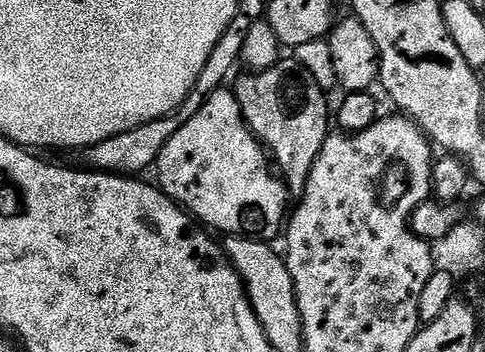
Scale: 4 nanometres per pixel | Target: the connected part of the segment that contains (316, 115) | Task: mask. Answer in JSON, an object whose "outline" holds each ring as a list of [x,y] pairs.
{"outline":[[[282,60],[271,68],[256,72],[245,72],[235,85],[237,103],[245,117],[249,130],[257,141],[271,155],[272,165],[290,195],[300,196],[305,192],[305,185],[311,176],[311,168],[315,168],[315,160],[319,160],[319,152],[323,152],[323,144],[331,133],[331,106],[317,83],[317,78],[309,70],[304,70],[297,62]]]}

